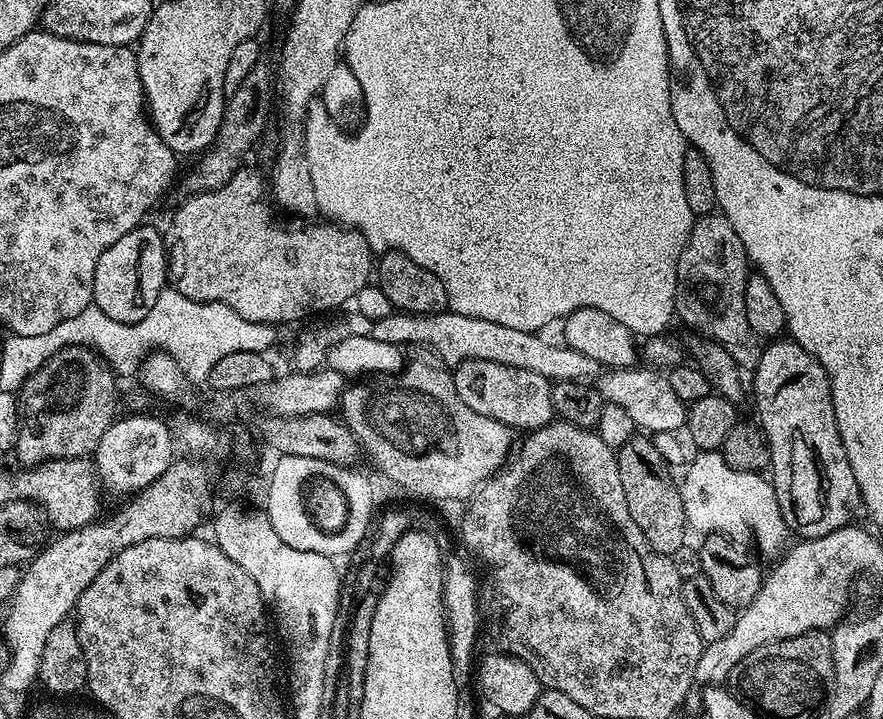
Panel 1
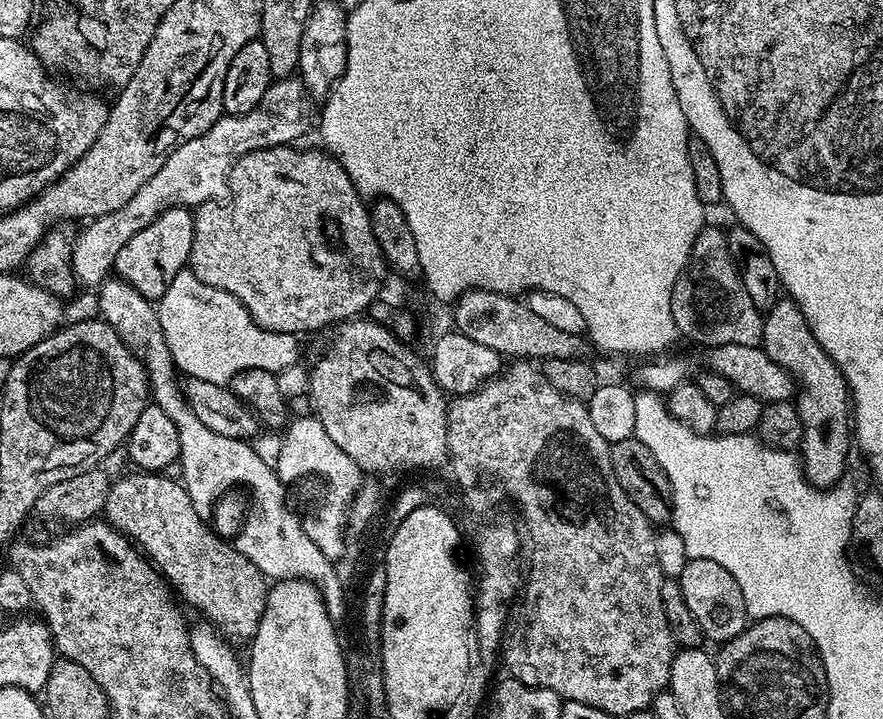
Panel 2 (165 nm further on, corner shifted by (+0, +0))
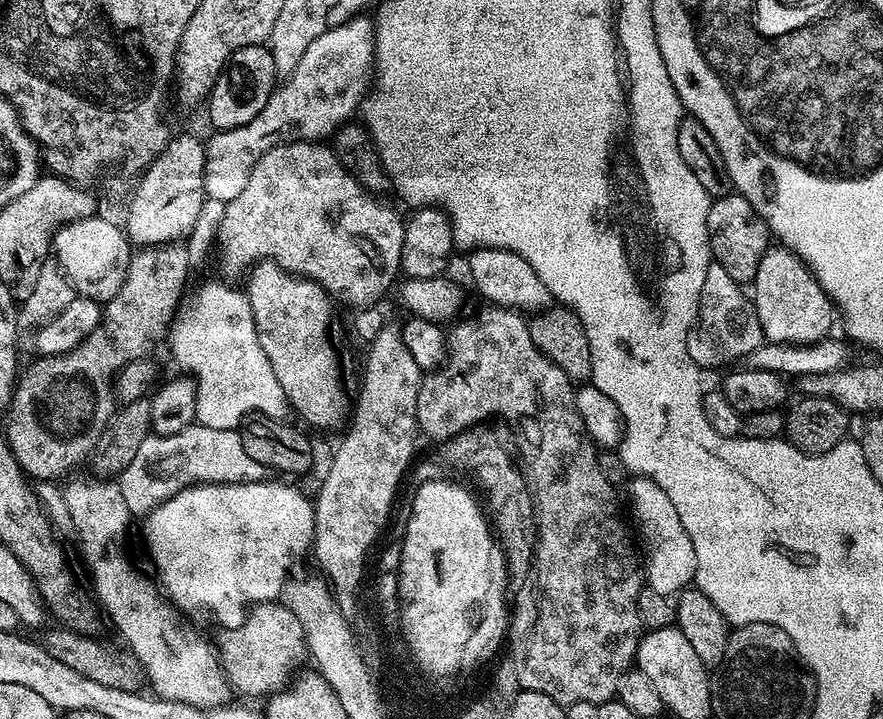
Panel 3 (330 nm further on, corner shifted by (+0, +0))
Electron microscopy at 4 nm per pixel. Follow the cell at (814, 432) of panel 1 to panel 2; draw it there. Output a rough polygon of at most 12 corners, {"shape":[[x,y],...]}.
{"shape":[[782,298],[762,347],[796,381],[798,449],[816,488],[845,479],[850,393]]}

